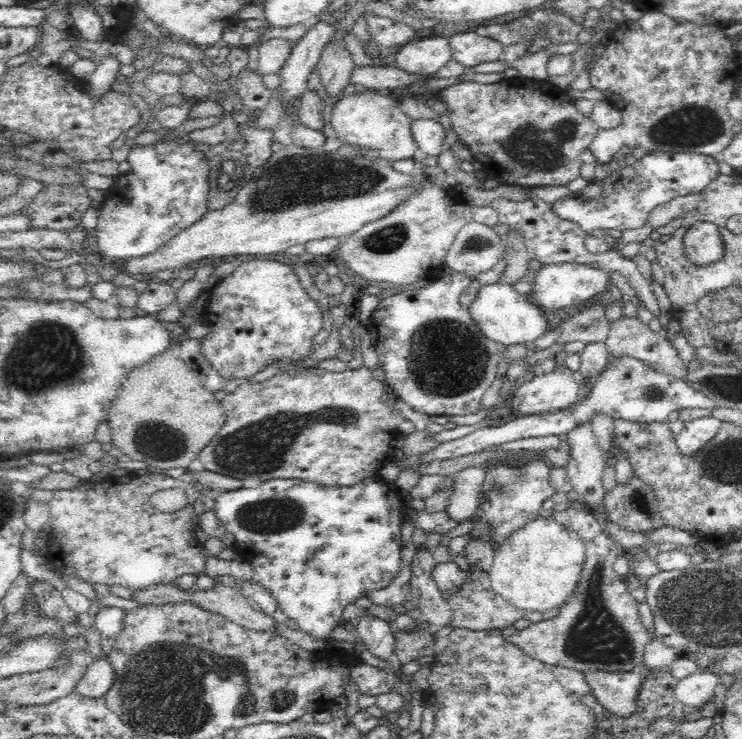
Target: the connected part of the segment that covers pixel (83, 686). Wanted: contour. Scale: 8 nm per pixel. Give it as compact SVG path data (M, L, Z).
M107 657L94 661L76 683L73 692L78 696L100 698L114 682L114 669Z

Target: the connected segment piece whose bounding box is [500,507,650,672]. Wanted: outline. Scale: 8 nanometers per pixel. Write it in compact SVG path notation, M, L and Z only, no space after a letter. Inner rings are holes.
M587 507L553 511L551 518L574 530L584 542L586 558L582 576L557 616L530 623L522 630L510 625L501 629L500 634L548 666L561 666L580 672L628 672L637 665L643 665L643 654L650 638L638 616L639 603L622 583L623 577L614 570L618 551L614 540L605 534L604 520L598 519Z

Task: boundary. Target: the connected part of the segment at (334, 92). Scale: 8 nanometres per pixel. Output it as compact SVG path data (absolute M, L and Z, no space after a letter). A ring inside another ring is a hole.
M344 39L332 40L324 46L316 69L332 100L345 96L343 90L351 84L350 74L354 66L352 54L346 49Z

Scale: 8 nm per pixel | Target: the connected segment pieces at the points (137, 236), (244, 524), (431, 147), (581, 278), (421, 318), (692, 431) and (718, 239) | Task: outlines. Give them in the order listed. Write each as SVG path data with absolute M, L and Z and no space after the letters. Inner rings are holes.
M185 139L181 144L177 144L175 140L143 146L133 145L128 151L127 161L132 170L114 179L114 184L106 190L104 200L98 208L95 250L107 261L152 254L181 230L198 222L209 211L207 201L209 158L204 157L205 153L195 150Z
M380 476L372 478L364 478L354 486L322 486L317 482L310 480L302 480L301 478L272 478L261 482L256 488L239 488L230 492L223 492L215 500L213 509L220 524L234 534L234 550L239 558L250 563L255 571L254 577L251 579L253 583L262 585L269 590L277 600L279 609L284 611L289 619L298 623L298 629L304 630L307 634L311 634L314 638L329 641L329 634L341 623L342 610L350 603L355 603L361 596L366 596L368 592L386 588L398 572L402 569L402 558L400 551L402 550L402 535L400 528L407 517L407 507L405 499L401 495L399 488L395 483L388 483Z
M414 119L411 129L419 154L438 156L443 152L446 130L436 119Z
M576 263L547 264L538 272L533 273L534 285L528 294L529 300L540 308L558 310L567 306L578 304L581 307L596 301L597 296L605 294L609 290L609 276L606 271L592 268L588 265Z
M451 273L445 275L435 282L430 282L428 286L424 288L418 288L410 290L408 288L399 289L397 293L388 293L387 297L383 299L376 310L373 312L369 323L367 324L364 334L371 338L372 346L378 355L378 365L385 374L385 379L391 389L397 395L397 398L402 398L408 406L411 406L416 412L429 415L430 418L436 420L445 420L448 416L464 416L468 414L477 414L479 411L480 400L482 396L490 386L492 382L496 380L498 374L498 363L502 357L500 352L500 345L496 342L486 339L479 331L478 326L474 323L474 320L470 317L470 310L466 309L466 306L459 305L459 296L463 291L470 286L477 286L477 283L473 281L474 277L470 277L466 274Z
M701 417L685 422L683 430L675 436L678 449L682 454L692 457L718 434L721 424L722 422L713 417Z
M695 222L682 239L683 254L694 266L716 264L724 256L724 241L713 222Z

